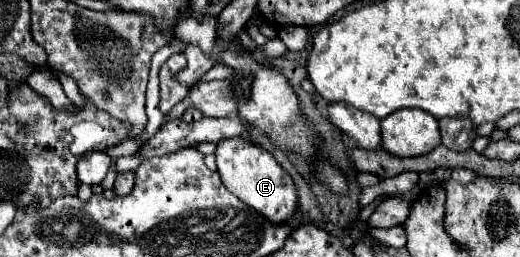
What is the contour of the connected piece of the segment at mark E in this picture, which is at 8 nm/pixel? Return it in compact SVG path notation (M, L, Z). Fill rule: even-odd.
M233 137L229 141L219 141L215 149L217 171L223 185L237 195L243 203L265 215L273 223L287 221L297 207L297 189L289 173L275 161L275 157L261 145L255 145L243 137Z

